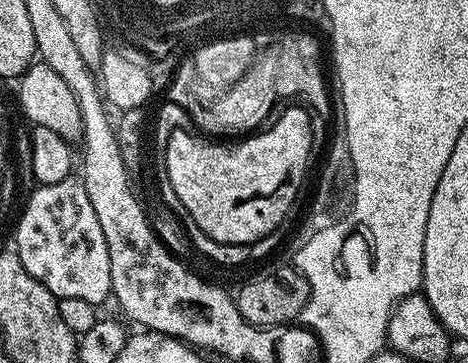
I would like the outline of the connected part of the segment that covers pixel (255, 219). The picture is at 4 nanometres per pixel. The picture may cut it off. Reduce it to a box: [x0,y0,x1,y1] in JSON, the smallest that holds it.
[165,111,313,247]

